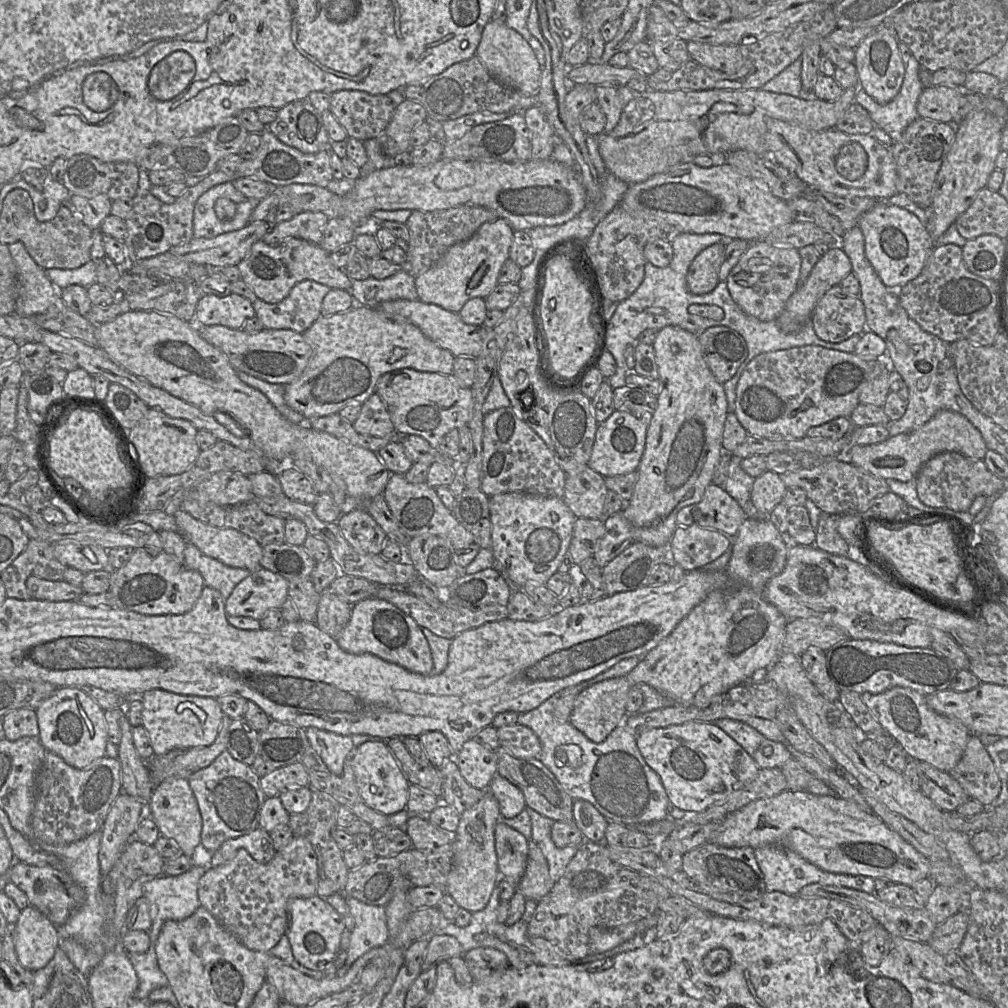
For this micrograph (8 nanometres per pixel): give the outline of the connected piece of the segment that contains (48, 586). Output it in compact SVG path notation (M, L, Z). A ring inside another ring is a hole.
M31 576L26 587L36 600L49 602L77 601L84 594L81 586L73 586L65 581L48 581Z

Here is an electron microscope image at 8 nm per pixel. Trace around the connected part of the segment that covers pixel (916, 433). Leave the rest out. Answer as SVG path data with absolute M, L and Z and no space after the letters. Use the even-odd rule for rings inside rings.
M943 409L917 429L890 436L876 444L852 445L835 458L849 462L876 477L907 482L915 478L921 467L938 453L957 452L983 460L988 450L980 431L965 416Z

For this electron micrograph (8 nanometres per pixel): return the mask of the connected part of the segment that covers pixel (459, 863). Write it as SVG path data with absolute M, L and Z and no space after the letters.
M489 791L477 804L460 814L454 834L452 868L445 888L461 908L471 913L487 906L500 877L495 850L495 827L501 818L498 802Z

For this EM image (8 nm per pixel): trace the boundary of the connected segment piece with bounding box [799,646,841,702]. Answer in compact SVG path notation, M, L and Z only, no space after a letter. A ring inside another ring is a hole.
M814 646L809 647L799 656L799 661L807 677L820 694L830 702L838 702L841 691L829 678L824 650Z

